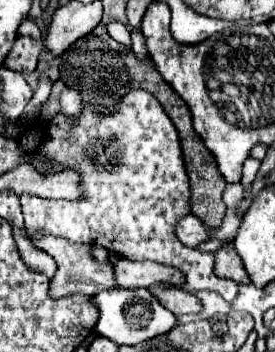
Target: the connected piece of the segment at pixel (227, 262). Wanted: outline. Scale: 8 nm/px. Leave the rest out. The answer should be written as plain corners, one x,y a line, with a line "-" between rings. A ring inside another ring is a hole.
233,245
219,249
215,253
215,265
213,265
213,273
219,279
233,279
237,283
249,283
249,275
243,267
241,257
237,255
237,251
233,249

